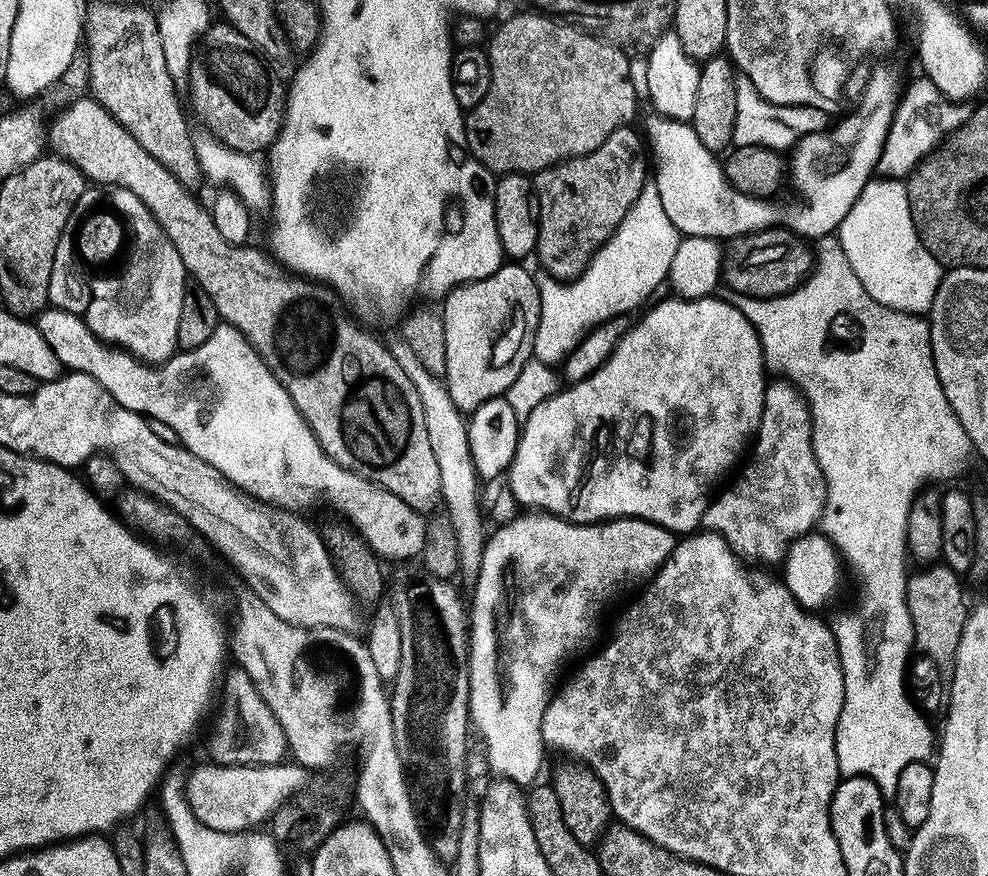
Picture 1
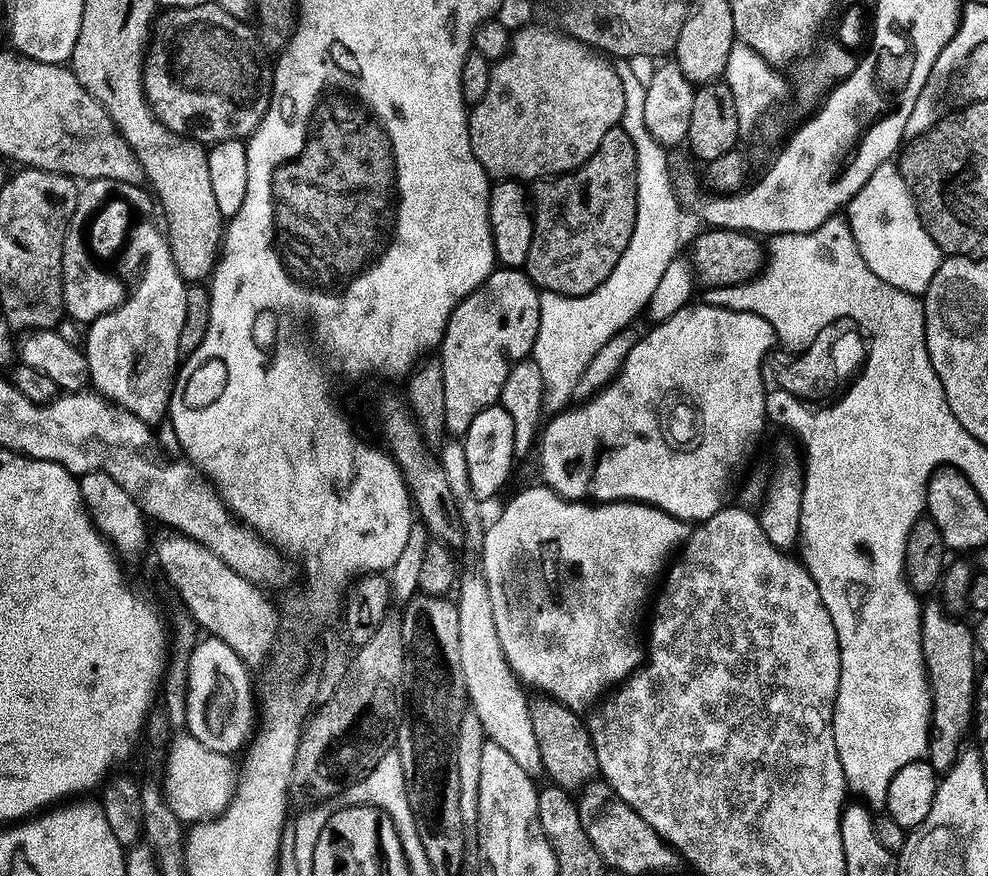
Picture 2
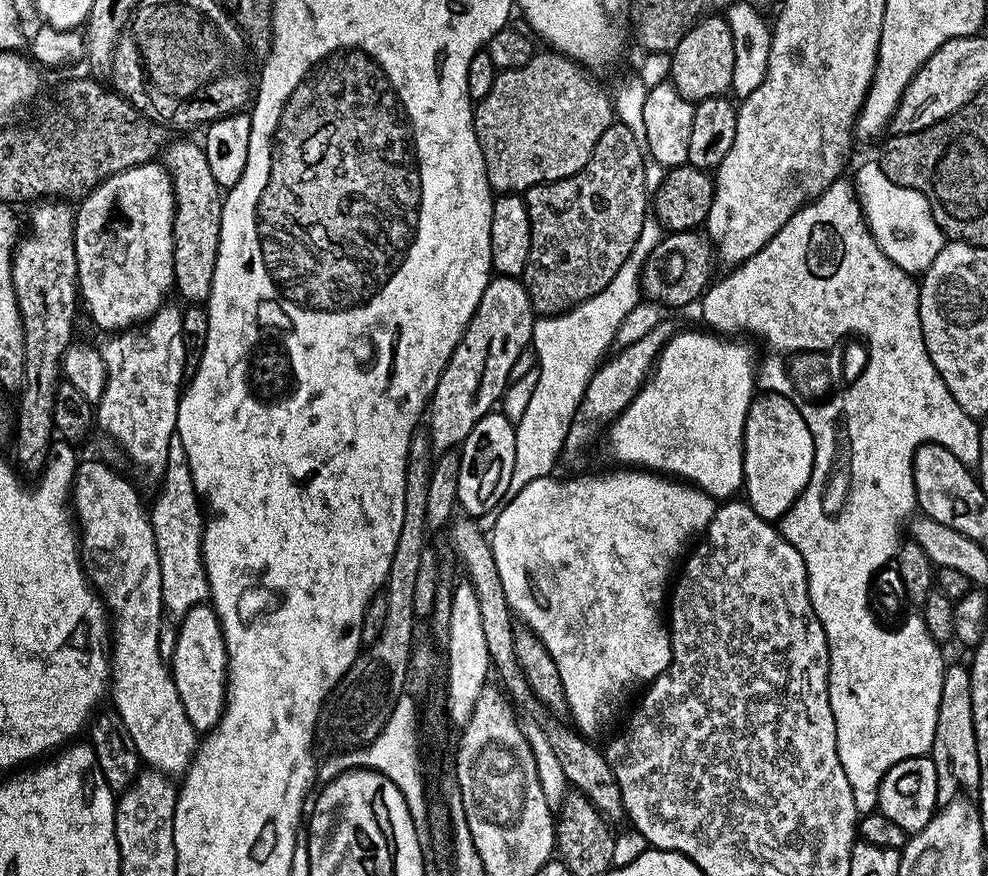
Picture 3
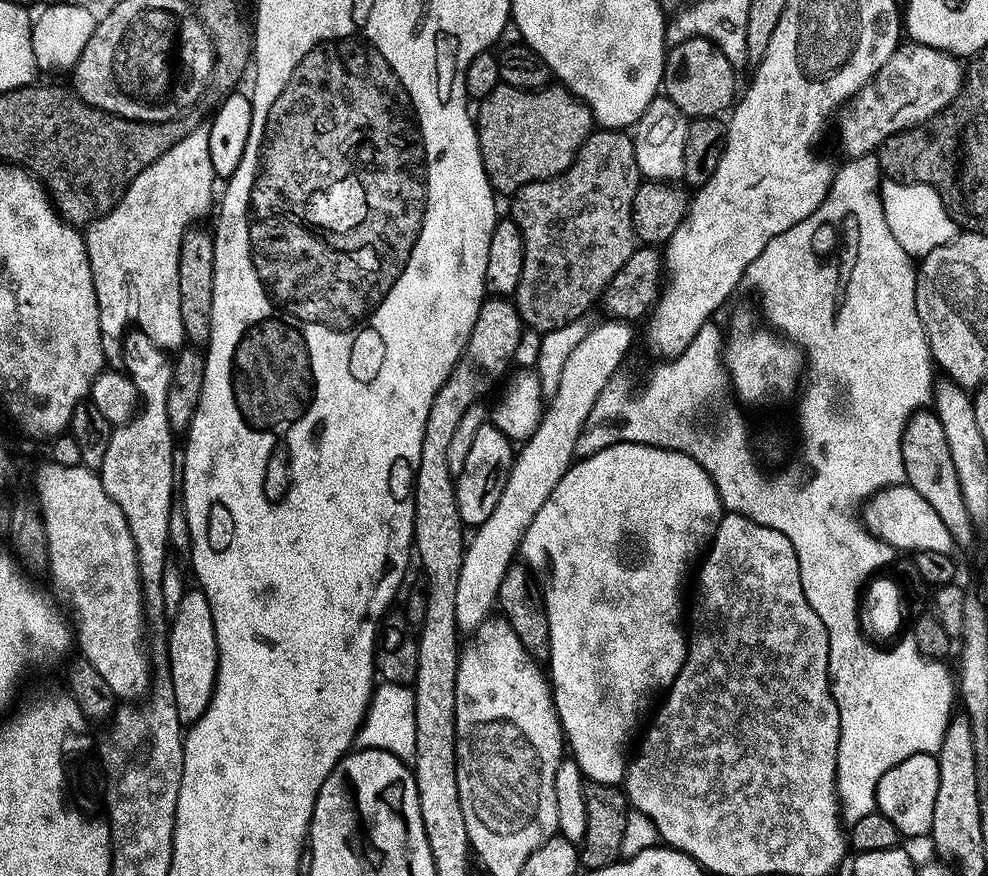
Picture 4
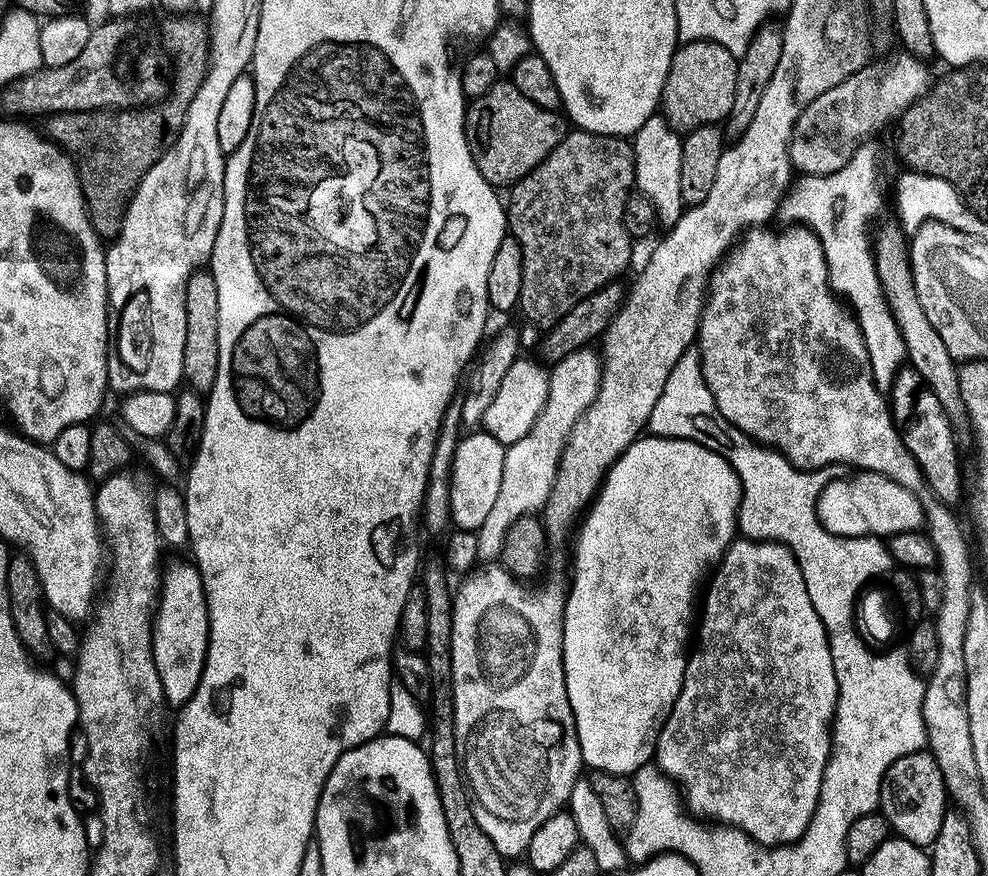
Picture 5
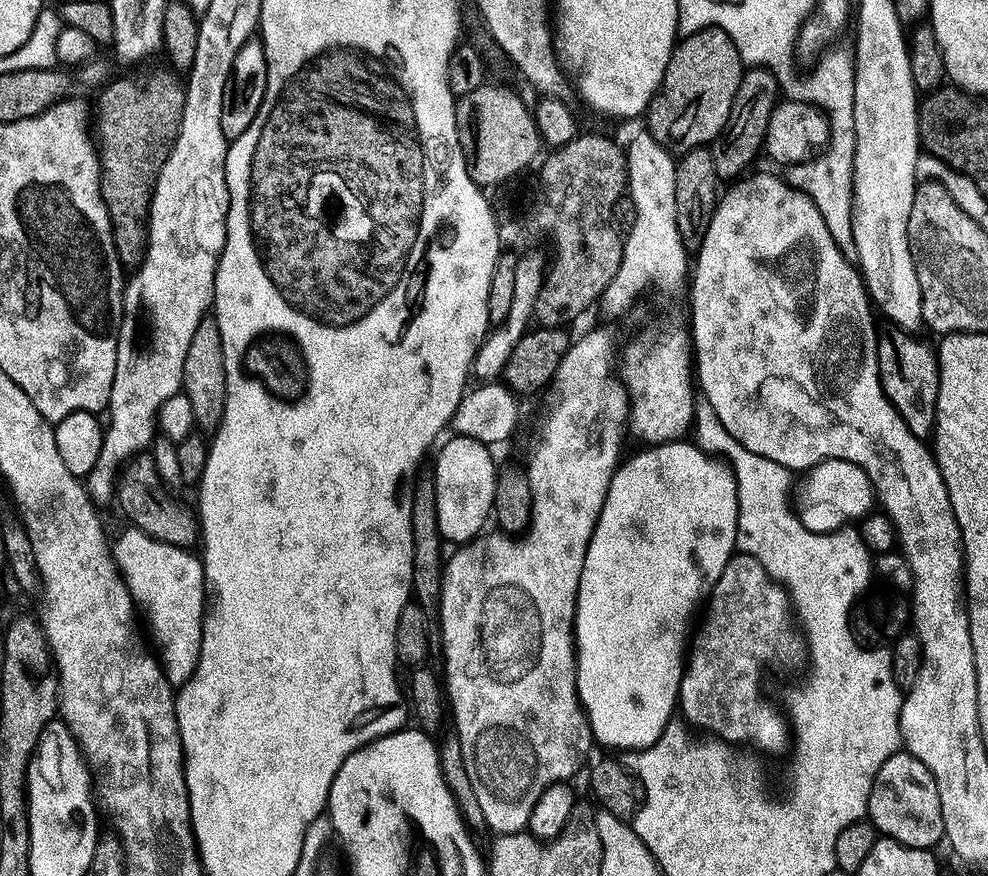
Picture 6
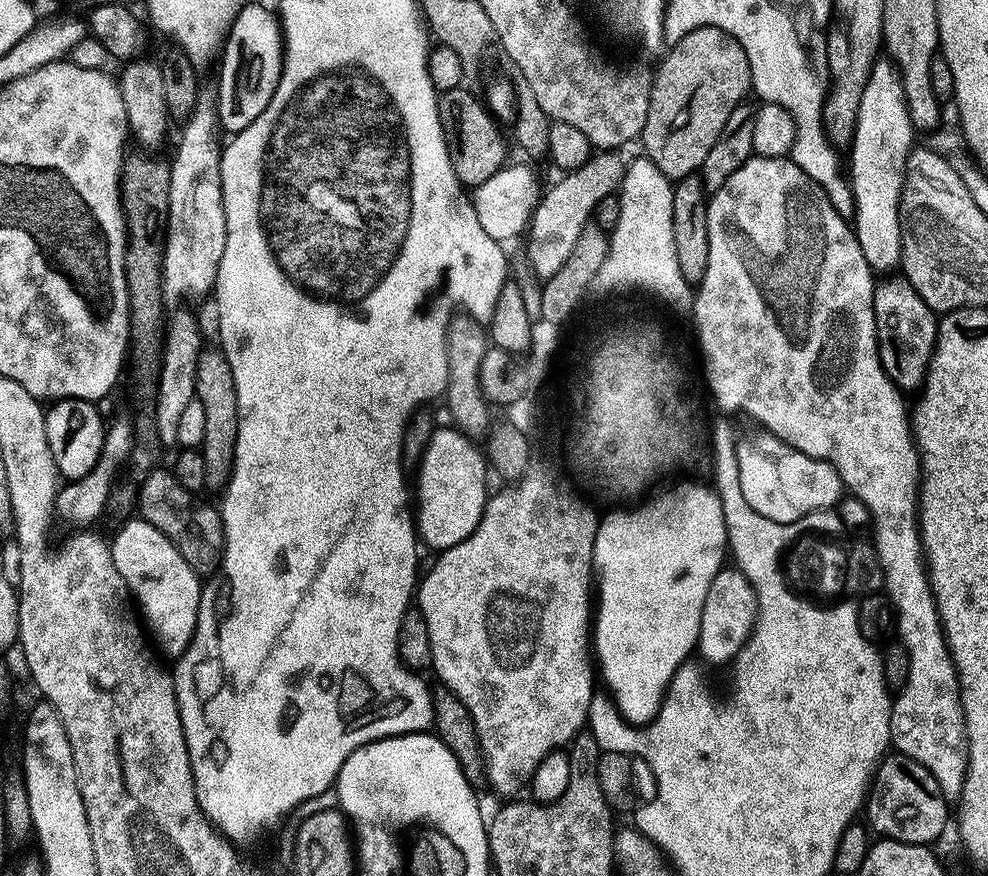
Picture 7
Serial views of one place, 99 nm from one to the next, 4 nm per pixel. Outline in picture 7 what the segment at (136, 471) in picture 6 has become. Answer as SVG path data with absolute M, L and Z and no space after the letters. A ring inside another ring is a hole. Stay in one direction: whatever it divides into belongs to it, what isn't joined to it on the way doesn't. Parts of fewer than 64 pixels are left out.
M157 466L145 477L143 483L139 485L138 516L139 519L150 522L150 526L157 528L168 541L175 546L178 554L186 558L186 562L196 575L201 578L207 578L212 571L221 567L224 558L224 523L220 517L219 511L208 504L200 501L201 497L195 492L186 490L182 482L167 467Z

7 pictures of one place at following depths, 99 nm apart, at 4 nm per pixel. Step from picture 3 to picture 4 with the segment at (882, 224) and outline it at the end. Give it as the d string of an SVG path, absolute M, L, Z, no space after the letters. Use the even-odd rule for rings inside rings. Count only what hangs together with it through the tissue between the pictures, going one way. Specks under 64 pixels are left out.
M885 179L880 186L880 201L886 214L886 226L890 226L890 234L913 258L923 258L938 246L948 244L956 239L958 225L952 213L942 202L939 192L935 192L925 184L900 184L897 180Z

